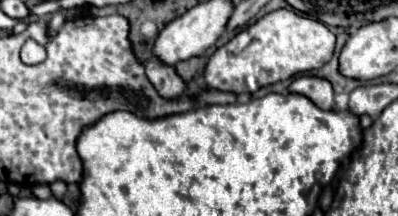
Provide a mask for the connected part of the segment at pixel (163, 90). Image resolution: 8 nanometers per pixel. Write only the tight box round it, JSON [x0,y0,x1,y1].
[146,58,186,98]

